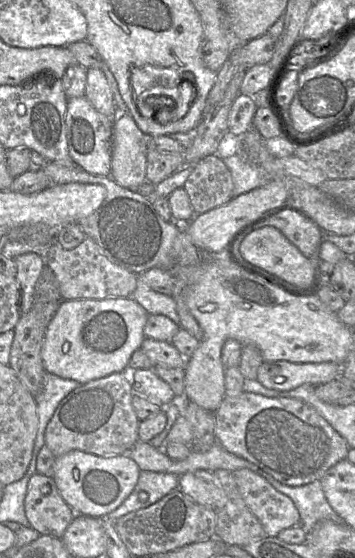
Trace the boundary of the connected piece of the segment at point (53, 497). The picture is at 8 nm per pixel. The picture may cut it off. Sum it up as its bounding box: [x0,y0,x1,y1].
[24,473,76,538]

